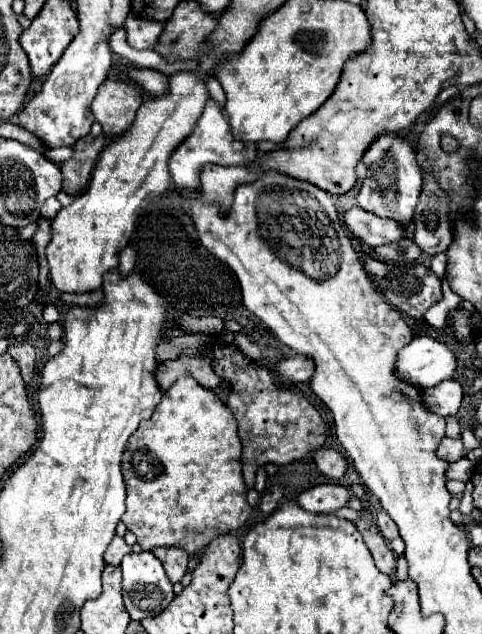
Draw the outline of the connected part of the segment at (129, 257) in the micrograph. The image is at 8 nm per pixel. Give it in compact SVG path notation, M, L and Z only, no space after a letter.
M129 245L120 253L118 269L123 276L128 275L136 263L136 252Z

